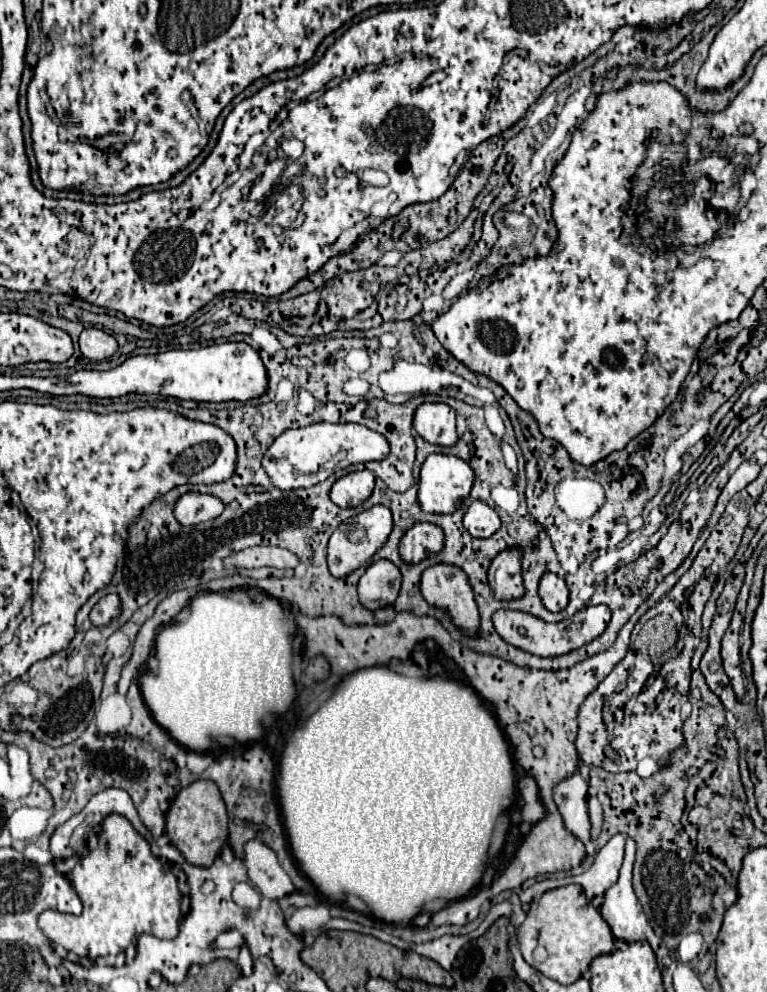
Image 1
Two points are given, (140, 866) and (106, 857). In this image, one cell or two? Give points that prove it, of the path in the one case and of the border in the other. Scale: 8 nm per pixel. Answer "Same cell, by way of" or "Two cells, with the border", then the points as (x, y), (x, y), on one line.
Same cell, by way of (120, 869)

